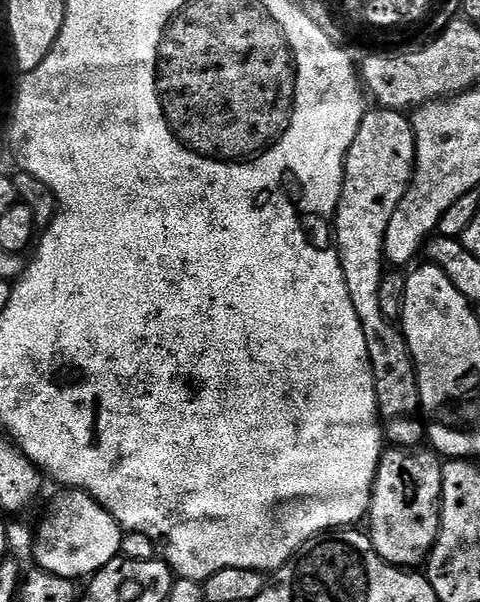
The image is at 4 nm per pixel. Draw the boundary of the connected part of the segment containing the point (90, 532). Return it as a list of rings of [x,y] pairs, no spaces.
[[[64,489],[51,502],[47,515],[40,520],[34,531],[34,565],[46,574],[70,578],[90,579],[105,564],[120,557],[119,549],[125,533],[119,521],[84,490]]]

